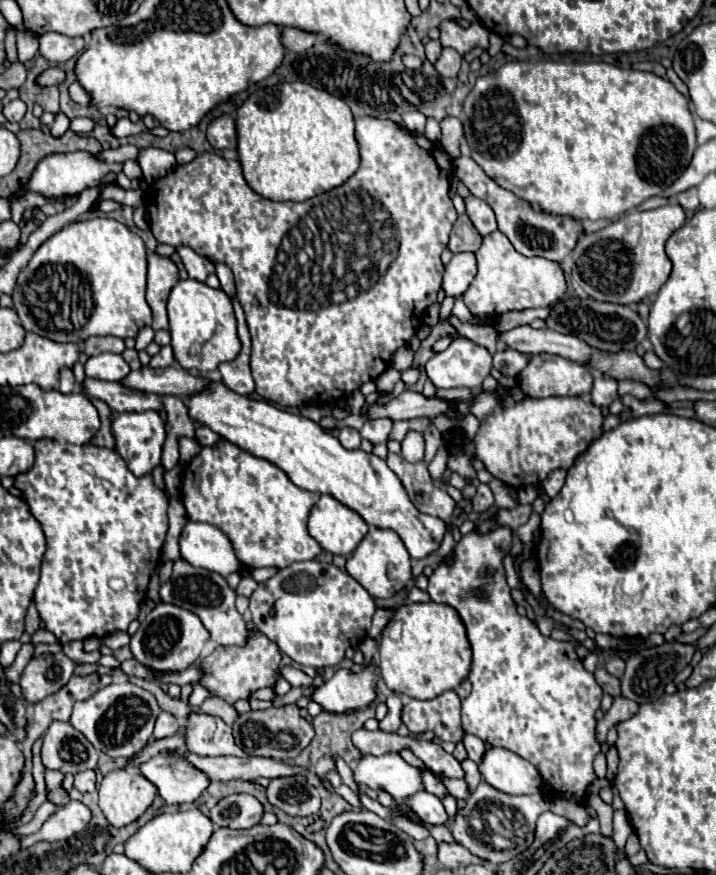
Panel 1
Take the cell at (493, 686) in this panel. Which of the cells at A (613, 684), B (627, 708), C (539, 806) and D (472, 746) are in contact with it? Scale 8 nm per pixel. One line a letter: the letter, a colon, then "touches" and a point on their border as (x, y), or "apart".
A: touches (598, 683)
B: touches (596, 733)
C: touches (546, 797)
D: touches (475, 735)

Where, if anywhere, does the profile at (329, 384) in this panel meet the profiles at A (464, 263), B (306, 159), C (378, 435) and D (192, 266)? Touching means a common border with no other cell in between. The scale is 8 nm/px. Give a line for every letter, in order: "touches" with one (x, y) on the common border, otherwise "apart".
A: touches (442, 276)
B: touches (310, 197)
C: apart
D: touches (197, 253)

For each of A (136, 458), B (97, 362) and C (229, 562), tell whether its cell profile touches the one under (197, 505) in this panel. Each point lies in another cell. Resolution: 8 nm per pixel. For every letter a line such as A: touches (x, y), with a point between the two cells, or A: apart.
A: apart
B: apart
C: touches (223, 533)

